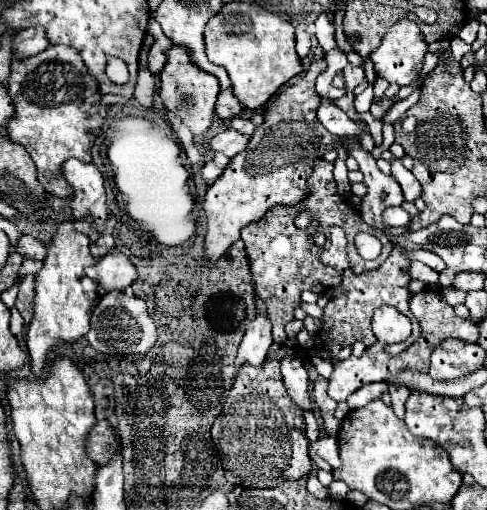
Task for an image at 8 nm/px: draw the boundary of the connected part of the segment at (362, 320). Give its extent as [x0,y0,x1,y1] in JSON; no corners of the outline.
[318,227,420,347]

